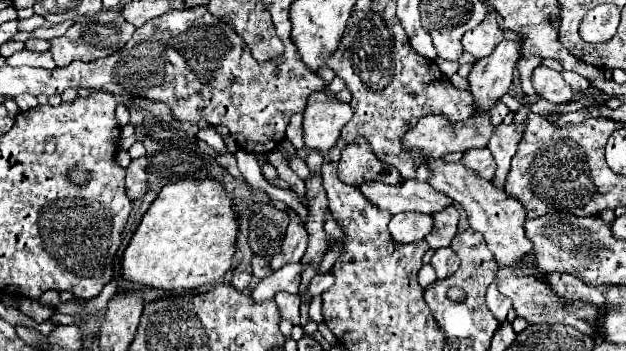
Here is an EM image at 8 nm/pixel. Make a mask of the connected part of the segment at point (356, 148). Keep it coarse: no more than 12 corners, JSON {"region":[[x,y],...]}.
{"region":[[369,141],[343,149],[339,179],[351,187],[369,181],[401,183],[399,171],[379,161]]}

